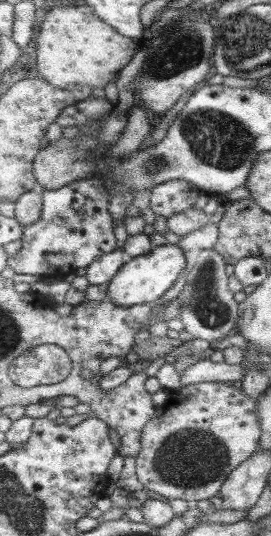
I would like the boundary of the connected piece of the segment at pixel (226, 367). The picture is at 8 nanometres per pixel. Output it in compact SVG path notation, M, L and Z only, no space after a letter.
M208 358L182 372L183 387L202 382L232 383L233 381L241 381L246 373L247 363L233 366L226 361L217 363Z

